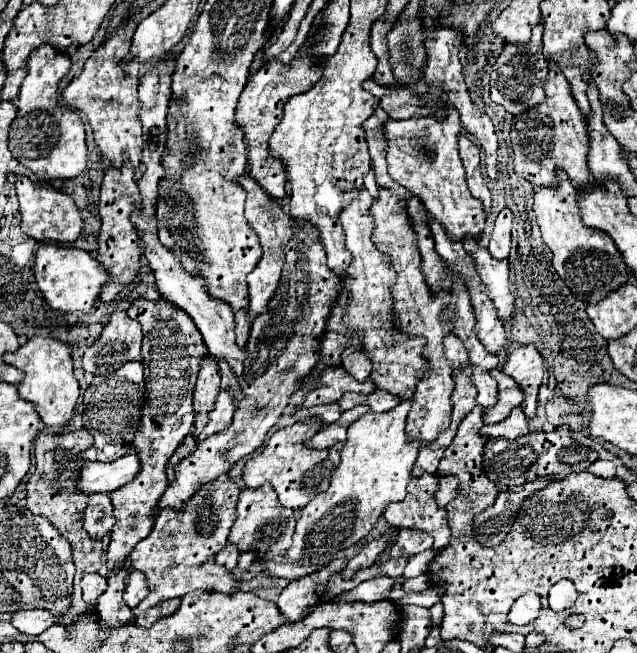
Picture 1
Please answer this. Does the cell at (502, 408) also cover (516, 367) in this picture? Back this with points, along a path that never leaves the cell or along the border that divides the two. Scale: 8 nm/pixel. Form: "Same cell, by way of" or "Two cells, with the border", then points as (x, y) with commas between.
Two cells, with the border (500, 367), (501, 371), (510, 376), (510, 378), (513, 378), (522, 389), (523, 400), (519, 407)

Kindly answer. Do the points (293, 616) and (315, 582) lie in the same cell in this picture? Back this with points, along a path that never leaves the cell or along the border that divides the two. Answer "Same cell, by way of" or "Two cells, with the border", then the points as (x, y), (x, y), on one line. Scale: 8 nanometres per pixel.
Same cell, by way of (293, 595)

